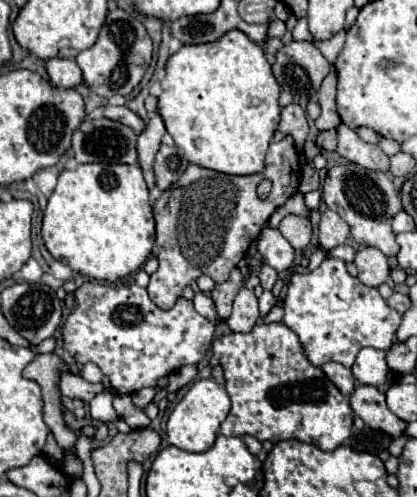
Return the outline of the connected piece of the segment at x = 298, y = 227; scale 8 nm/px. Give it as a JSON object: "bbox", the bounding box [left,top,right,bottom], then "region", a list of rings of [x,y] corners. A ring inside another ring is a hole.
{"bbox":[280,215,312,251],"region":[[[286,215],[282,221],[280,221],[280,233],[288,239],[288,243],[302,251],[306,249],[306,245],[310,243],[310,237],[312,237],[312,225],[310,225],[310,219],[308,217],[298,217],[298,215]]]}

